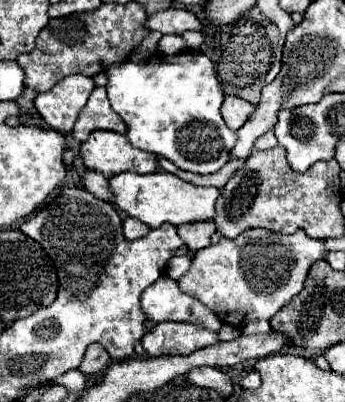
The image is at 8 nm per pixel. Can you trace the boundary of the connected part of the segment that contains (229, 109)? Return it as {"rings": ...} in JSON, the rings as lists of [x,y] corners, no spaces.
{"rings":[[[225,96],[221,114],[223,114],[225,124],[231,130],[239,130],[245,124],[245,120],[251,116],[253,110],[255,110],[255,106],[249,104],[247,100],[241,100],[241,98],[235,98],[235,96]]]}

